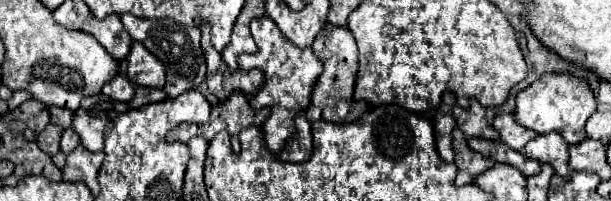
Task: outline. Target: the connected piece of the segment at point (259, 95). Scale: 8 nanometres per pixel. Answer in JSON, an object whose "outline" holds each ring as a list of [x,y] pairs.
{"outline":[[[259,16],[259,18],[251,20],[251,36],[259,50],[255,54],[247,54],[247,52],[239,54],[237,62],[239,62],[239,68],[243,68],[243,70],[259,68],[265,74],[263,88],[259,88],[249,98],[249,104],[251,104],[251,108],[263,108],[263,106],[271,108],[271,114],[263,124],[265,142],[273,154],[279,154],[295,130],[295,124],[293,124],[295,112],[305,110],[311,102],[311,90],[313,90],[313,84],[319,78],[319,74],[323,72],[323,64],[313,54],[311,48],[299,48],[291,40],[287,40],[283,36],[283,32],[279,30],[279,26],[275,26],[275,22],[269,16]]]}

